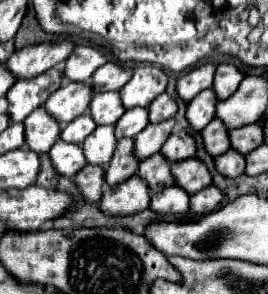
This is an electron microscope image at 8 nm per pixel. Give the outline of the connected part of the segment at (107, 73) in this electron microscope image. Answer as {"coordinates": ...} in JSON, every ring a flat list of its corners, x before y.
{"coordinates":[[108,62,100,66,92,76,92,88,94,92,108,92,108,90,120,90,130,78,134,70,128,66,122,66,118,62]]}

